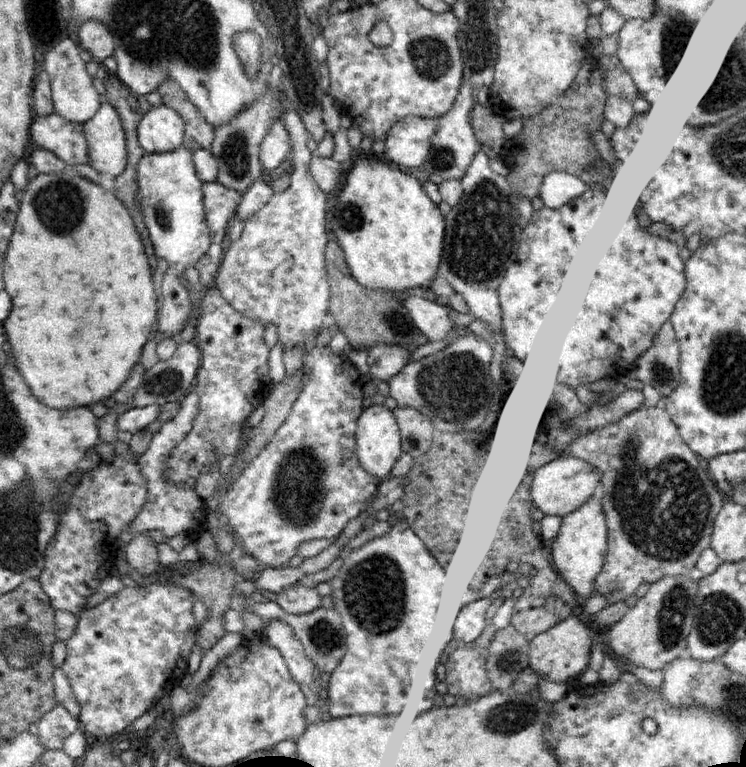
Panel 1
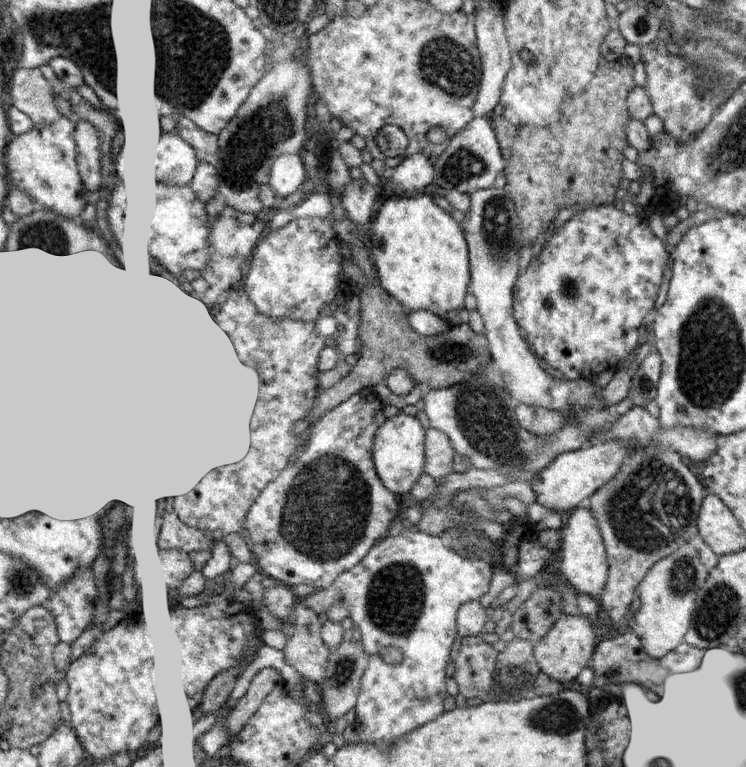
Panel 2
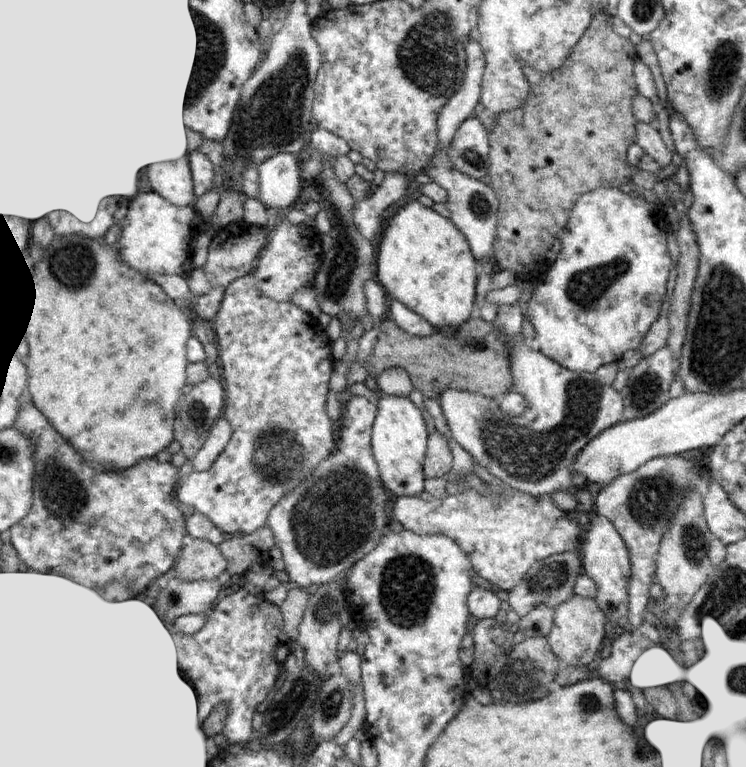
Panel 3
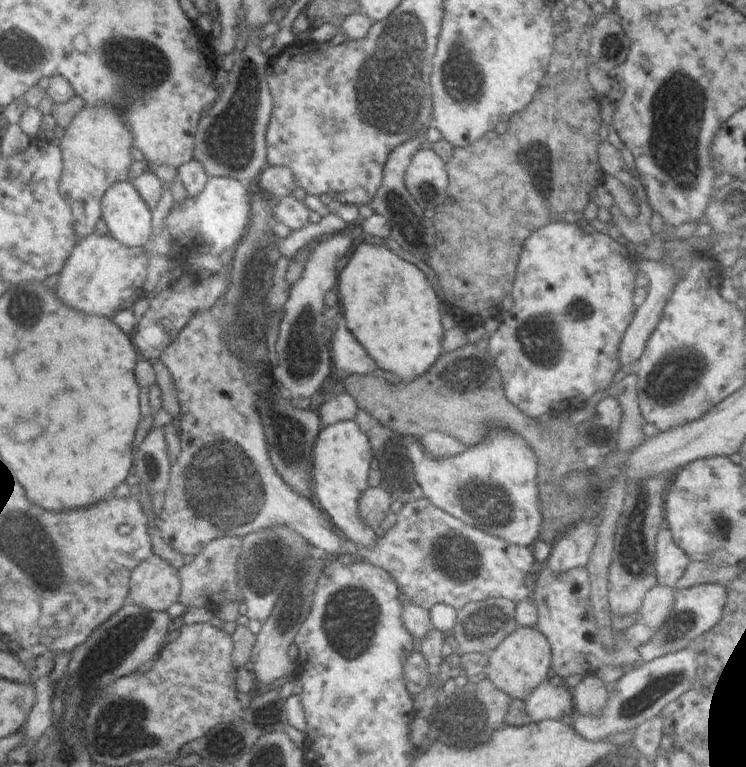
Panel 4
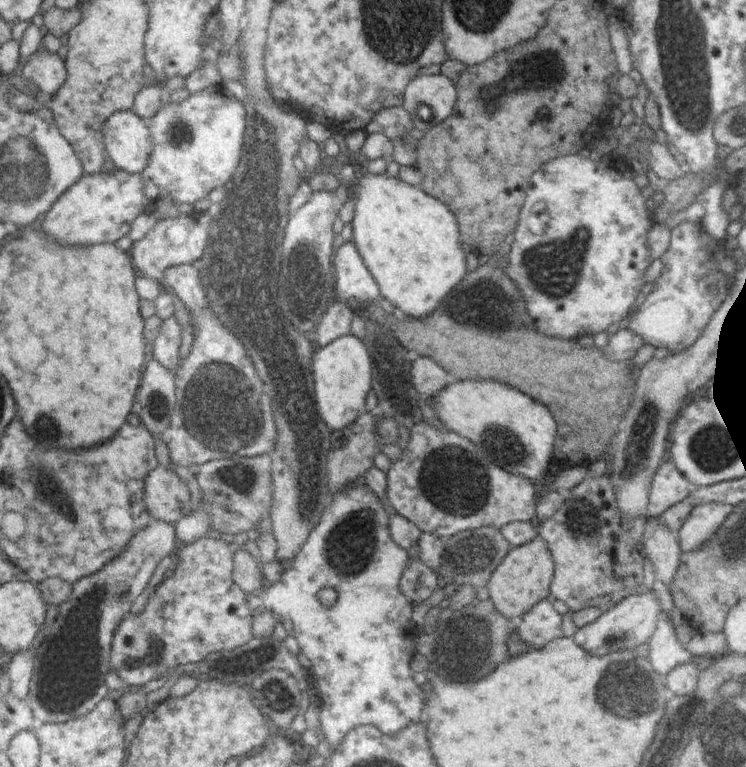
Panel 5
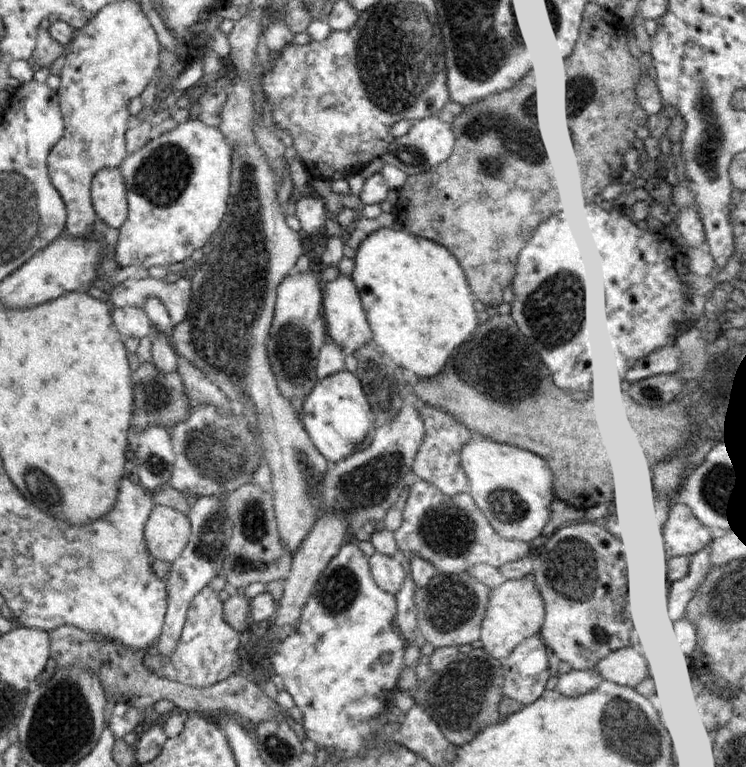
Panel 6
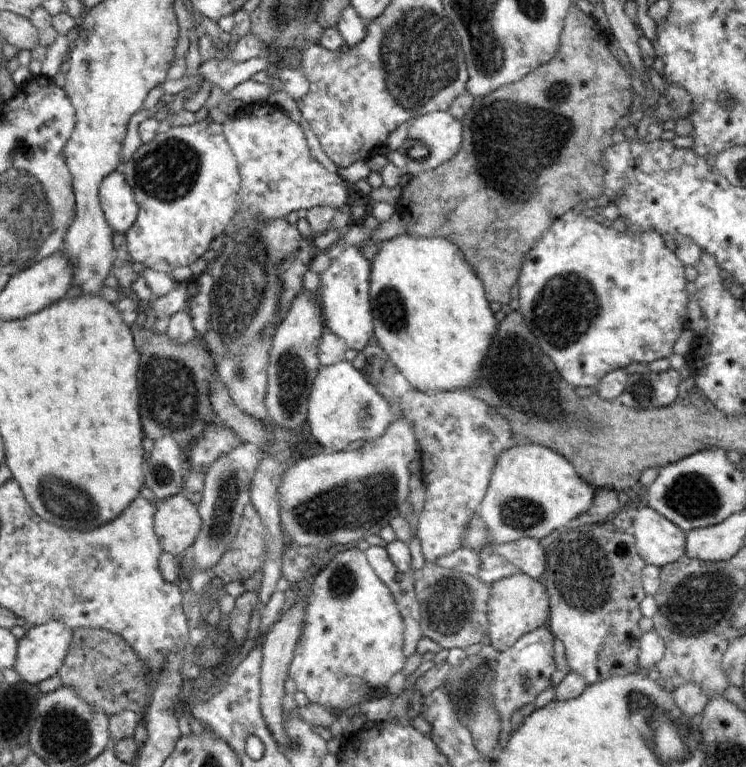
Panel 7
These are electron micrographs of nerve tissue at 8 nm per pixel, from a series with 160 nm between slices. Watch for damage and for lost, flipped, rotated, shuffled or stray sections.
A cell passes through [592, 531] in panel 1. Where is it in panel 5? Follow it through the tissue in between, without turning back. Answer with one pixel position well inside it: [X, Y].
[597, 548]

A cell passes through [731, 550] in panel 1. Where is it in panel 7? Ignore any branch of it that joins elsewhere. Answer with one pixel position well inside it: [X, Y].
[660, 542]

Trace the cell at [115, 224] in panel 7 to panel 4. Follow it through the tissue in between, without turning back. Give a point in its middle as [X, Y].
[127, 218]

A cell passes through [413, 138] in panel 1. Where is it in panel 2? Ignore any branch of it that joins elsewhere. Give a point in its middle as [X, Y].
[418, 172]

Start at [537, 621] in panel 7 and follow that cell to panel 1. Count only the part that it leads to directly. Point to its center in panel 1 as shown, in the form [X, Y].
[560, 654]

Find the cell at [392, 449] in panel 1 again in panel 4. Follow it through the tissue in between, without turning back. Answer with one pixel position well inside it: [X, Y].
[341, 473]

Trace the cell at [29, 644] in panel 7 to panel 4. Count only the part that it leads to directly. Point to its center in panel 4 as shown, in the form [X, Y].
[2, 707]

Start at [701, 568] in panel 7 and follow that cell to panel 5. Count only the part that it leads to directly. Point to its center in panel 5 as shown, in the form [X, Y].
[710, 581]

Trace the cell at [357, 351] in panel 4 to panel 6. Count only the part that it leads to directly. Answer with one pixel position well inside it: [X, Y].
[350, 328]

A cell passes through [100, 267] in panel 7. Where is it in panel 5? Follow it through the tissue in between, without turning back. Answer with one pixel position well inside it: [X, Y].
[105, 53]

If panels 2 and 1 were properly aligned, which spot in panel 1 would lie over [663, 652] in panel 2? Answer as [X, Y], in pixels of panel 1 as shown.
[653, 654]

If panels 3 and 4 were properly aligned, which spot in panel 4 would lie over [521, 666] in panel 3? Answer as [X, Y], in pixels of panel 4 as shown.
[471, 703]

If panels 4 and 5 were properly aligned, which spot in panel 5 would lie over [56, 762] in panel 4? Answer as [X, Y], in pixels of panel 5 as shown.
[61, 684]

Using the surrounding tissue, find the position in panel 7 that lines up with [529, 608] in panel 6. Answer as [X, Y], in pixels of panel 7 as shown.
[543, 605]

